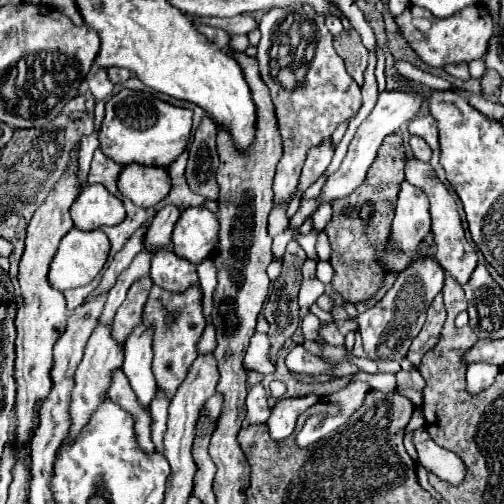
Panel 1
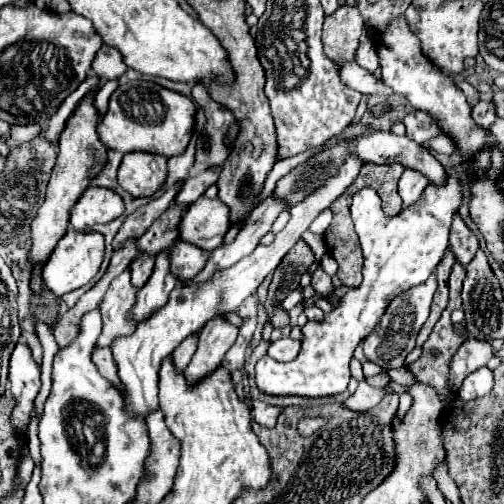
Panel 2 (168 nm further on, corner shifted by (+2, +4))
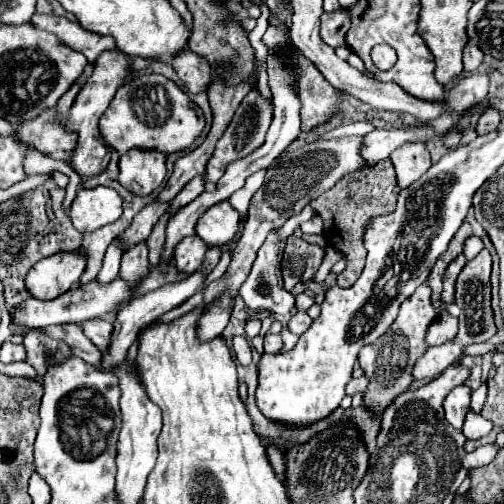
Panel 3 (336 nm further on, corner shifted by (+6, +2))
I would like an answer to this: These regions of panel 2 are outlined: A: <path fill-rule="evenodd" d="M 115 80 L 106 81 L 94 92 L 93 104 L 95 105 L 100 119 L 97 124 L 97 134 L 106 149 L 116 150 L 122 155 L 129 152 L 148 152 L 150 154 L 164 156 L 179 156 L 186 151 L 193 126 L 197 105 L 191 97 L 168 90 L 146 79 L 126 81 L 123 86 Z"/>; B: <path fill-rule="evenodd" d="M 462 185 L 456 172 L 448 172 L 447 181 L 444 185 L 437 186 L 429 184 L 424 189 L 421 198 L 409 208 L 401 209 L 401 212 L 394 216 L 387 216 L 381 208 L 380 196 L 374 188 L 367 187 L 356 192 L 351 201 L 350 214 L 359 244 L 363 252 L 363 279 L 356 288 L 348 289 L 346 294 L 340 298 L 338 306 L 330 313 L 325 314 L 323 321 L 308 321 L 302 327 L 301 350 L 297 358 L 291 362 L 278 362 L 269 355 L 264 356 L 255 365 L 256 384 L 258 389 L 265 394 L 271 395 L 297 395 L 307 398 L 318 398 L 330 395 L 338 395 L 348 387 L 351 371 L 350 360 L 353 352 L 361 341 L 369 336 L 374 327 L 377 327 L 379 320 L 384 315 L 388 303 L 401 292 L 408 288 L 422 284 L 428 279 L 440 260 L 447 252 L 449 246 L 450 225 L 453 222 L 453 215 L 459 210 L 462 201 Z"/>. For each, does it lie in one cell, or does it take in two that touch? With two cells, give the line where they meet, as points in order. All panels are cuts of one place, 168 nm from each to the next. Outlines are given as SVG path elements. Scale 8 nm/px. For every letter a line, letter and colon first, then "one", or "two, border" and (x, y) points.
A: two, border (118, 85), (109, 95), (108, 105), (101, 119)
B: one

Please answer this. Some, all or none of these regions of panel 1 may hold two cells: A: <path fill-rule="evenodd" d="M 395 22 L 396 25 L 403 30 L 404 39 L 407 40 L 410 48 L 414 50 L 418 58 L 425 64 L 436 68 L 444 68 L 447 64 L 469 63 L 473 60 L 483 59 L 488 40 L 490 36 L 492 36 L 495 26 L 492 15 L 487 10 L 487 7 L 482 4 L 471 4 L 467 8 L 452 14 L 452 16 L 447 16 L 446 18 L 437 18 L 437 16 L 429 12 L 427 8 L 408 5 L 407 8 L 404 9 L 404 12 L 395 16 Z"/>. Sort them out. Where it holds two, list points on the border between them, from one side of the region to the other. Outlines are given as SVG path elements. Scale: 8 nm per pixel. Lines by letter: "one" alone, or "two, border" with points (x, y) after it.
A: one

